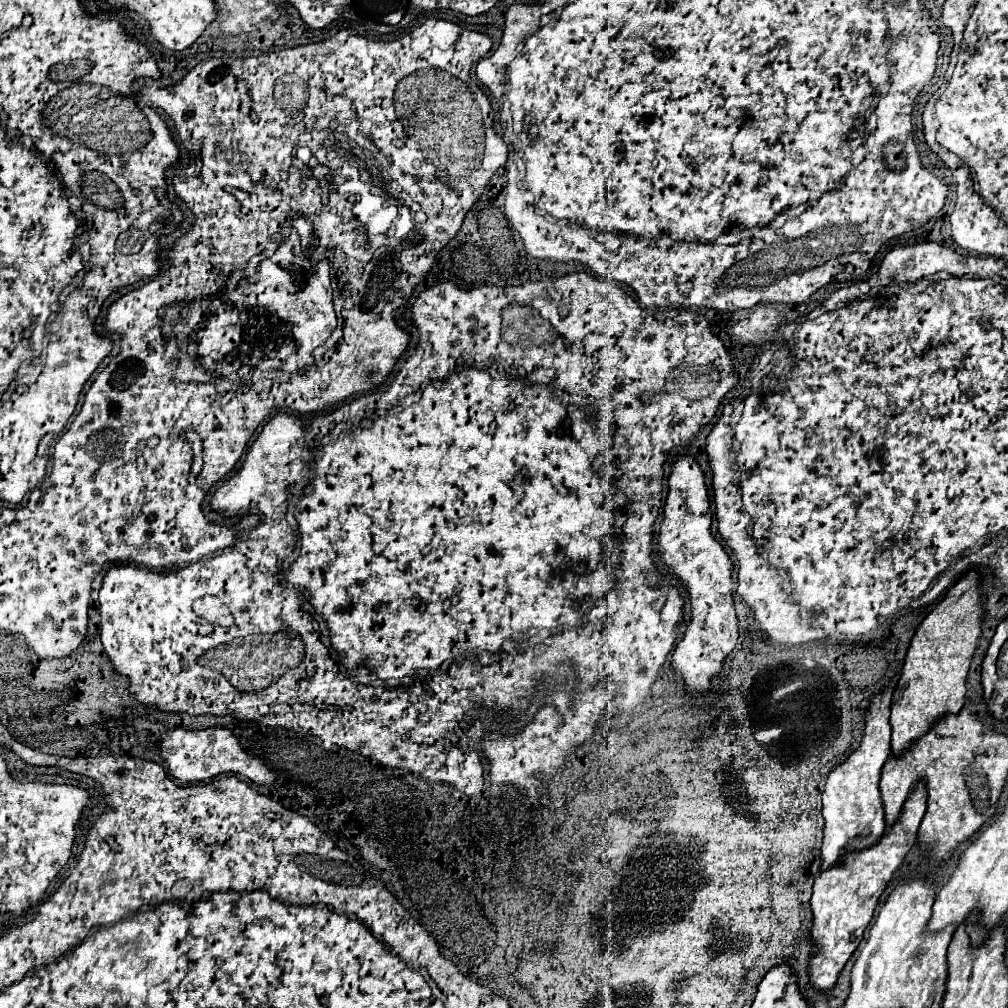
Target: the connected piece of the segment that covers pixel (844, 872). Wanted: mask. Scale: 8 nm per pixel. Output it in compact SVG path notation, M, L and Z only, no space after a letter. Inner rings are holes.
M918 782L912 788L910 796L906 798L896 824L888 826L882 838L874 846L862 852L846 852L840 862L818 874L812 894L812 914L814 914L812 938L816 954L810 960L810 982L814 984L814 988L832 990L832 986L836 984L840 970L862 942L864 930L874 916L878 898L882 896L892 874L900 868L904 856L912 848L924 812L926 812L926 784Z

